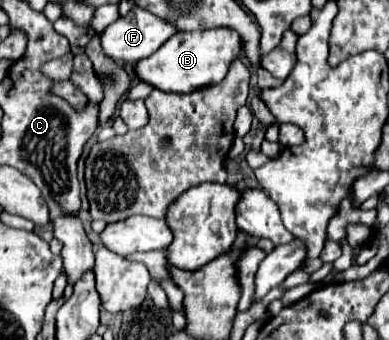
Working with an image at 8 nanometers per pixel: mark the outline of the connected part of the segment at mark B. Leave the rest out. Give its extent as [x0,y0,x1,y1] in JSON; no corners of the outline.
[136,29,242,93]

